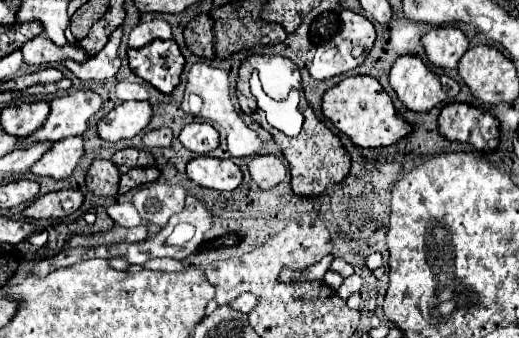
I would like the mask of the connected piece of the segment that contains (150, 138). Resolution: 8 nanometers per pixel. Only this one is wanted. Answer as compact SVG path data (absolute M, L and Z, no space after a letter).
M159 128L159 130L151 130L143 136L143 144L147 148L165 148L171 146L171 128Z

